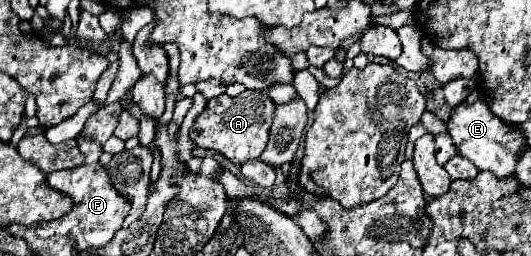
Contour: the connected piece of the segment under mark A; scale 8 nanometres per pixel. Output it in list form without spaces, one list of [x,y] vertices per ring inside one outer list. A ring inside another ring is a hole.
[[[244,91],[238,97],[228,97],[226,93],[222,93],[220,97],[208,101],[202,115],[194,121],[190,137],[198,147],[218,151],[240,167],[248,161],[258,159],[264,151],[268,143],[268,131],[274,117],[274,109],[276,105],[266,91]]]

